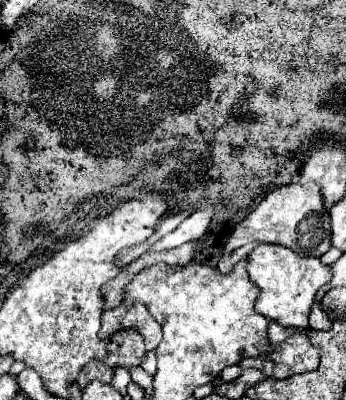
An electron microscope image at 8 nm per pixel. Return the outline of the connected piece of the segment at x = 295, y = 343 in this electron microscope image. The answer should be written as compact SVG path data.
M270 322L268 340L272 352L257 357L260 358L260 369L268 378L284 380L294 374L314 372L318 368L320 350L310 344L306 330L298 332L284 328L278 322Z

